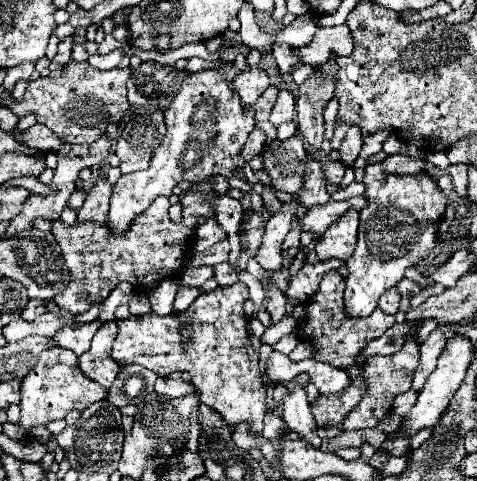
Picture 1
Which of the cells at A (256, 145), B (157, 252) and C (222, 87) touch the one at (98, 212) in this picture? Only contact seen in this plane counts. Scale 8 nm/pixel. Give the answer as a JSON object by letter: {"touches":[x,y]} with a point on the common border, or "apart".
{"A":"apart","B":{"touches":[93,222]},"C":{"touches":[108,206]}}

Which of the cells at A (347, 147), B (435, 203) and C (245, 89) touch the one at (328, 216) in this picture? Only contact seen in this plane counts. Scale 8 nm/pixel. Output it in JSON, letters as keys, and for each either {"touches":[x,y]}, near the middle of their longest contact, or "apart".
{"A":"apart","B":{"touches":[367,201]},"C":"apart"}

